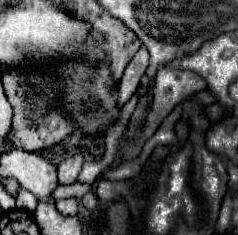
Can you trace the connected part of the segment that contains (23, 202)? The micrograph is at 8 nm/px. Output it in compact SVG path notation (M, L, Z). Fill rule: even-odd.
M21 188L16 197L17 209L26 209L28 212L33 212L37 206L37 198L26 189Z

